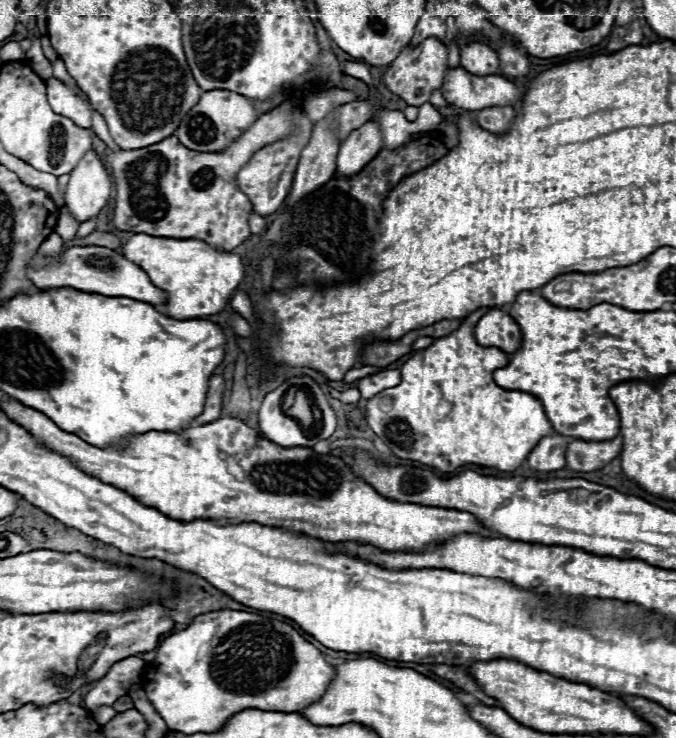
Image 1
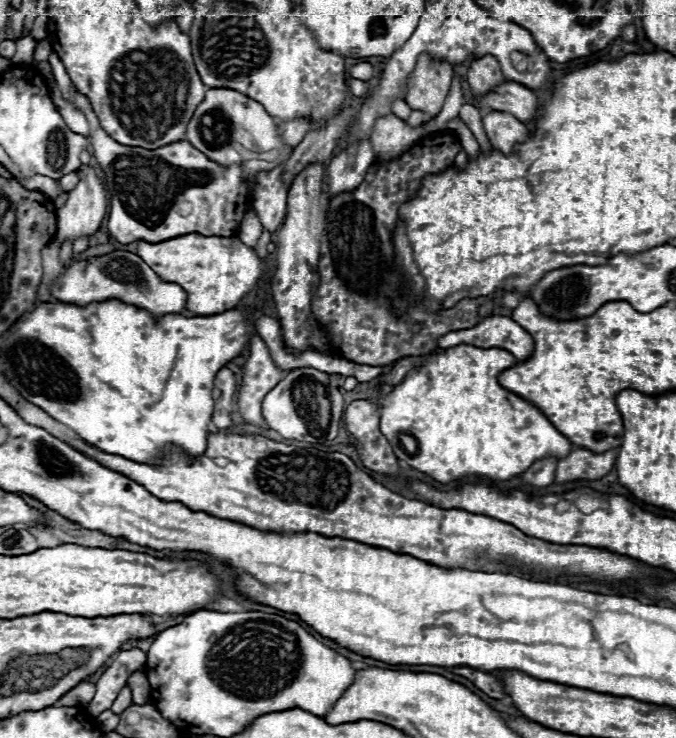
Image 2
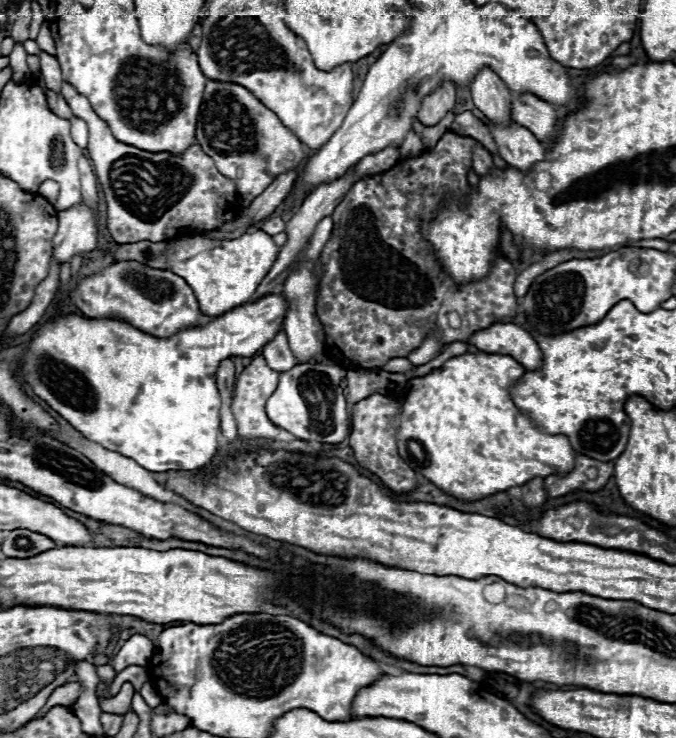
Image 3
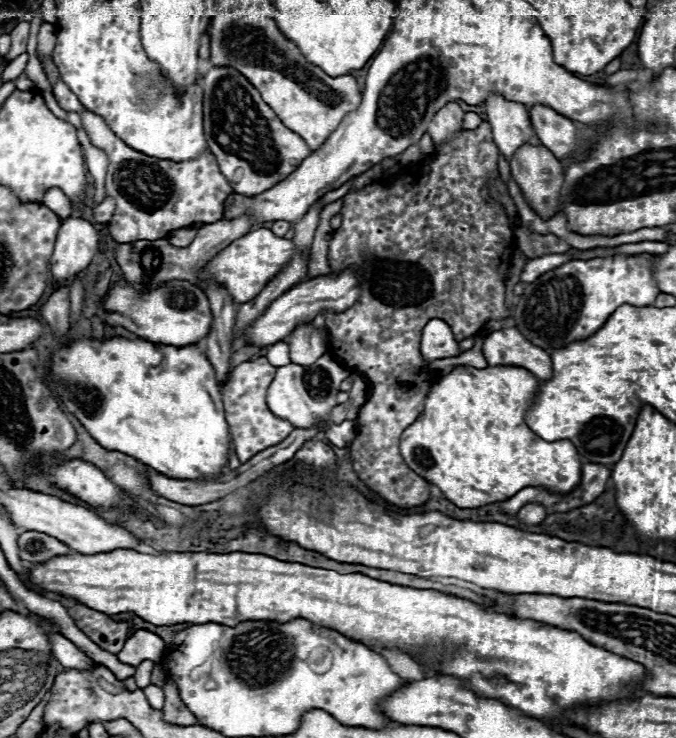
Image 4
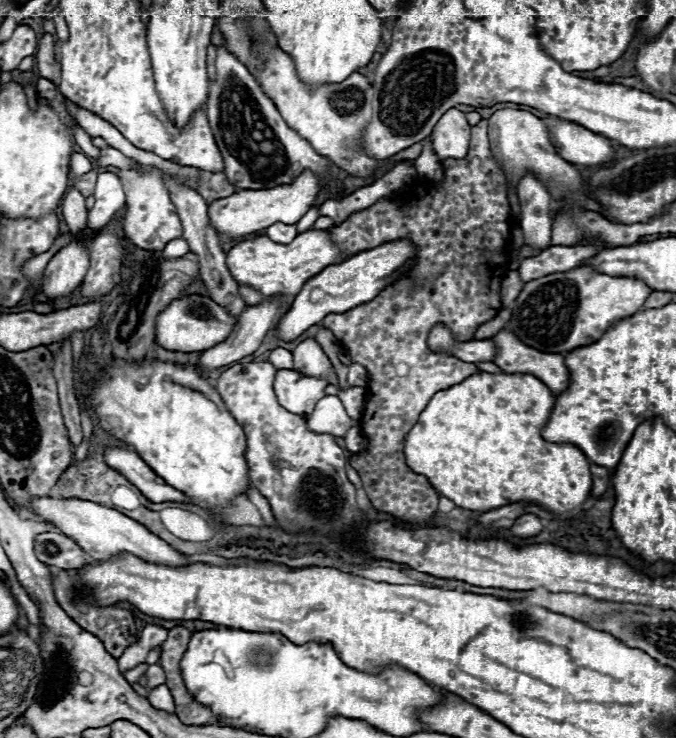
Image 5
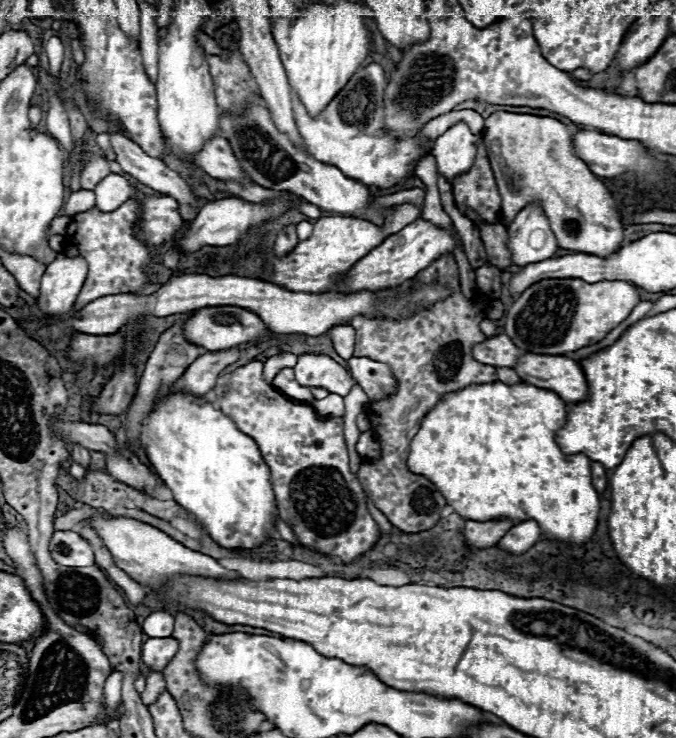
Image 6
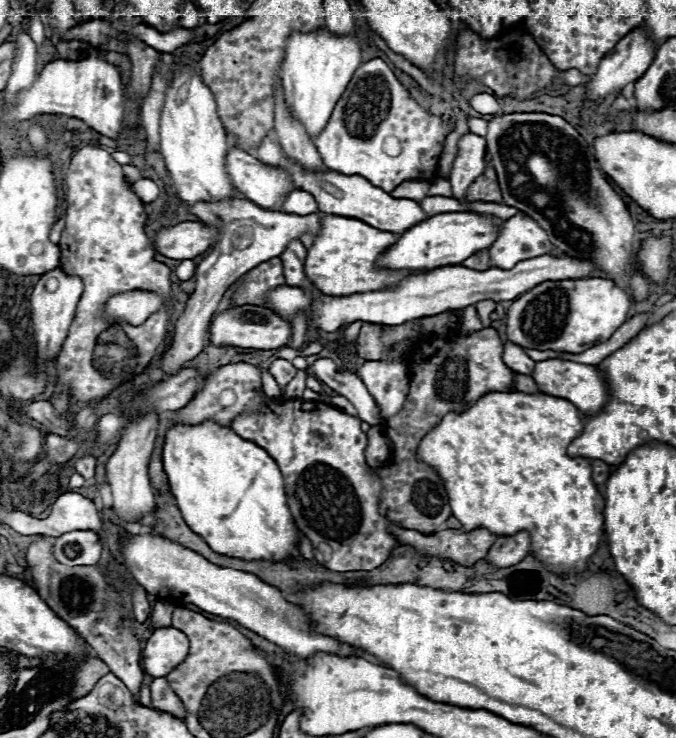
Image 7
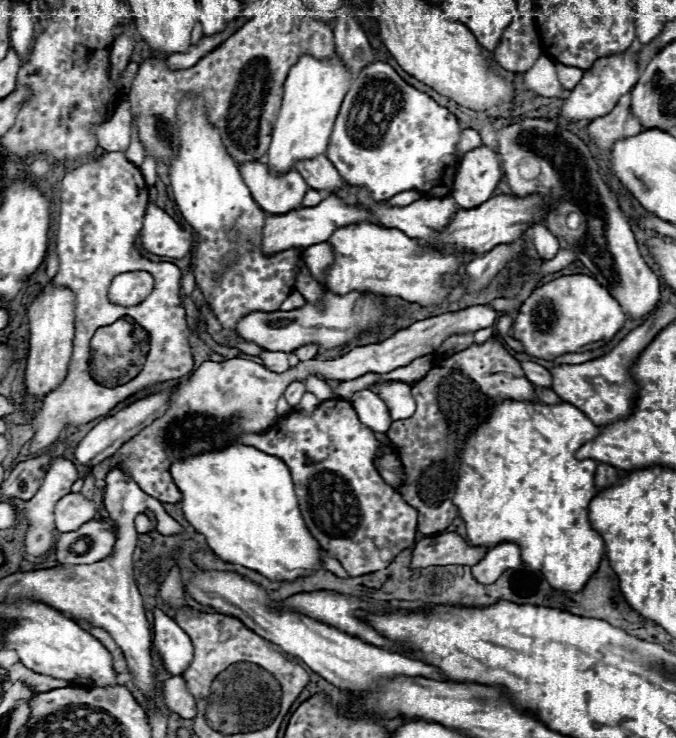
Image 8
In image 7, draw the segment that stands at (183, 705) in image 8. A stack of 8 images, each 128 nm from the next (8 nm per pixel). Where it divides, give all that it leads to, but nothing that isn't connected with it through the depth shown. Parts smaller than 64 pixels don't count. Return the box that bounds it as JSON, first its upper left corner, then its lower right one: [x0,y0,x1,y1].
[150,678,184,718]

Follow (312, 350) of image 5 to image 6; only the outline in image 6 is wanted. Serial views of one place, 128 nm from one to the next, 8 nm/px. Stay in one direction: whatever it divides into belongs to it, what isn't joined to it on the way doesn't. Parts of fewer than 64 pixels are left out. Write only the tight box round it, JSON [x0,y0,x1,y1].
[294,354,356,396]

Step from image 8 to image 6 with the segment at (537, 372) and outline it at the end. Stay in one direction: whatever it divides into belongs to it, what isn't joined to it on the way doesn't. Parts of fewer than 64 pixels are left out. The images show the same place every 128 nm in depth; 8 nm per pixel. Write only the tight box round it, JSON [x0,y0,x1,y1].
[472,334,520,368]

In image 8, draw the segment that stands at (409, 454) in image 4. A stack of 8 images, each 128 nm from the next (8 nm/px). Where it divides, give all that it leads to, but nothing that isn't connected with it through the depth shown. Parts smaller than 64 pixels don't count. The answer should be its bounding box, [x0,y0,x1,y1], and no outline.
[454,400,604,590]

